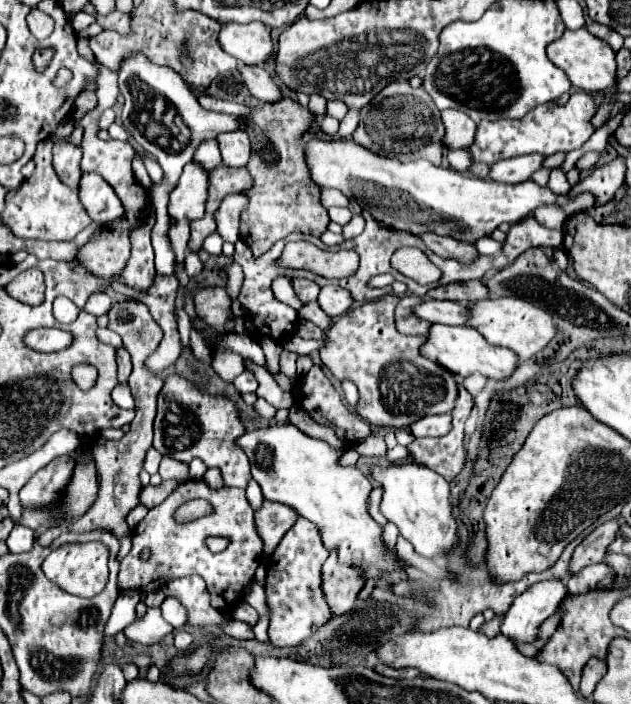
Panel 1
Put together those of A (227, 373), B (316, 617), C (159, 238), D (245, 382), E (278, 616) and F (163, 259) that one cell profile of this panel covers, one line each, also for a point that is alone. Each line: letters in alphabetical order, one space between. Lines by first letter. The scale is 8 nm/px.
A
B E
C F
D

